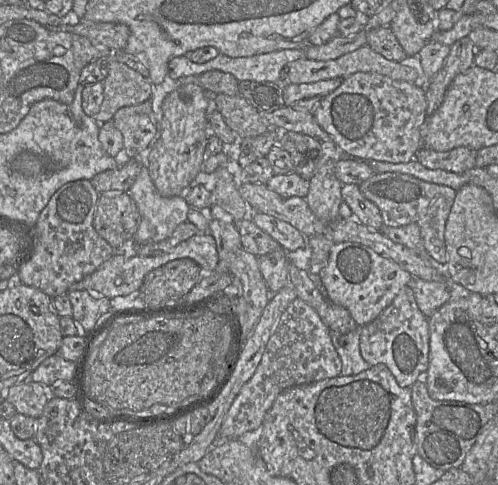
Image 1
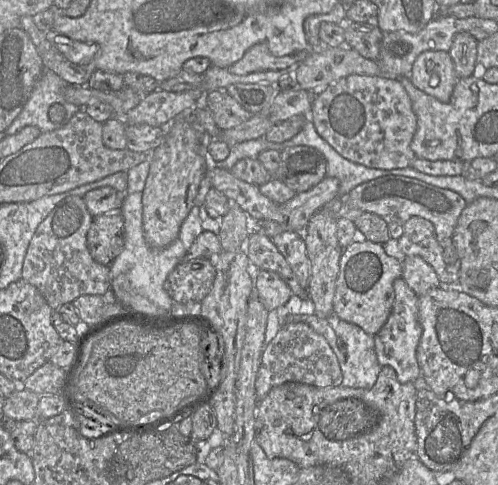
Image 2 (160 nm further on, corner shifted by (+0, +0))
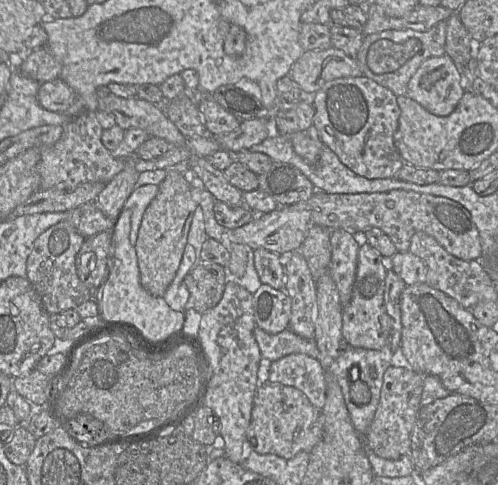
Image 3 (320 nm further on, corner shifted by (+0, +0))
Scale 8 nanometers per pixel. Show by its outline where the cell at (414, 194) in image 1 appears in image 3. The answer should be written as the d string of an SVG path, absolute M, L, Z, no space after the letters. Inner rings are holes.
M403 189L357 194L328 194L315 191L306 203L311 212L312 225L329 230L345 229L352 234L376 227L390 237L398 252L408 252L412 236L417 232L424 232L432 236L448 253L459 259L465 261L480 260L482 256L480 234L470 212L460 203L443 196Z

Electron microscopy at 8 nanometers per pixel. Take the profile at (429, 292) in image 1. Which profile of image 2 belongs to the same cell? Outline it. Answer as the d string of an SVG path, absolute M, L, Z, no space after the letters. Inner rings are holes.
M408 256L402 262L401 278L419 297L430 289L441 286L435 270L420 256Z

